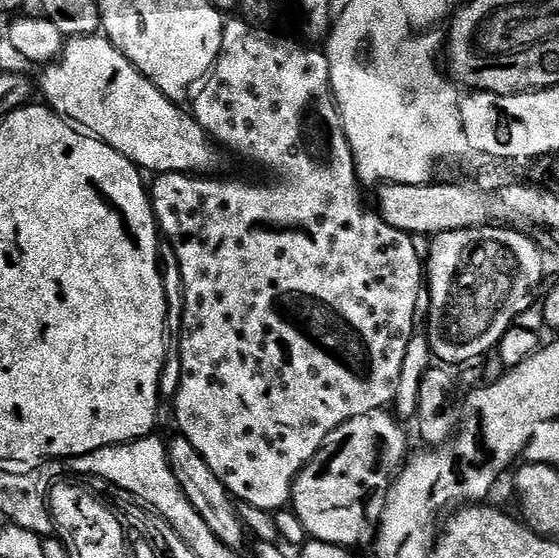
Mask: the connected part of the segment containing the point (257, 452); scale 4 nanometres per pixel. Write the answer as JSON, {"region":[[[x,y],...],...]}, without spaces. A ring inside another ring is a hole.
{"region":[[[229,18],[229,19],[226,19],[226,20],[225,20],[225,29],[224,29],[224,30],[223,30],[223,42],[222,42],[222,43],[221,43],[221,54],[220,54],[220,56],[219,56],[219,57],[217,57],[217,62],[216,62],[216,64],[215,64],[215,65],[214,65],[214,68],[213,68],[213,70],[212,70],[212,71],[211,71],[211,72],[210,72],[210,73],[209,73],[209,75],[208,75],[208,77],[207,77],[207,79],[206,79],[206,80],[205,80],[205,81],[204,81],[204,83],[202,83],[202,84],[201,84],[201,85],[200,85],[200,88],[199,88],[199,91],[198,91],[198,92],[197,92],[197,93],[196,93],[196,95],[194,95],[194,96],[193,96],[193,97],[192,97],[192,100],[193,100],[193,99],[194,99],[194,100],[193,100],[193,108],[192,108],[192,107],[191,107],[191,115],[192,115],[192,116],[194,116],[194,117],[195,117],[195,118],[196,118],[196,119],[197,119],[197,121],[198,121],[198,122],[199,122],[199,126],[200,126],[200,127],[201,127],[201,128],[203,128],[203,129],[206,129],[206,130],[214,130],[214,129],[213,129],[213,128],[261,128],[261,132],[237,132],[237,133],[235,133],[235,134],[234,134],[234,136],[229,136],[229,137],[227,137],[227,138],[226,138],[226,140],[225,140],[225,144],[226,144],[226,146],[227,146],[227,147],[229,147],[229,148],[234,148],[234,150],[235,150],[235,151],[237,151],[237,152],[238,152],[238,154],[239,154],[239,155],[241,155],[241,156],[242,156],[242,158],[243,158],[243,159],[245,159],[245,160],[254,160],[254,162],[255,162],[255,163],[257,163],[257,164],[258,164],[258,166],[259,166],[259,167],[261,167],[261,168],[266,168],[266,170],[267,170],[267,171],[269,171],[269,172],[270,172],[270,174],[271,174],[271,175],[273,175],[273,176],[277,176],[277,184],[248,184],[248,182],[247,182],[247,181],[245,181],[245,180],[209,180],[209,179],[213,179],[213,178],[206,178],[206,177],[205,177],[205,176],[204,176],[204,175],[201,175],[201,174],[186,174],[186,173],[184,173],[184,172],[166,172],[166,173],[164,173],[164,174],[161,174],[161,175],[158,175],[158,176],[157,176],[157,177],[156,177],[156,179],[154,179],[154,180],[157,180],[157,181],[155,181],[155,182],[154,182],[154,184],[151,184],[151,203],[152,203],[152,206],[153,206],[153,215],[154,215],[154,216],[156,216],[156,218],[157,218],[157,226],[158,226],[158,229],[159,229],[159,232],[160,232],[160,235],[161,235],[161,236],[162,236],[162,237],[164,237],[164,239],[165,239],[165,236],[166,236],[166,238],[167,238],[167,239],[169,239],[169,240],[166,240],[166,241],[167,241],[167,244],[168,244],[168,247],[170,247],[170,248],[172,248],[172,250],[173,250],[173,252],[174,252],[174,254],[175,254],[175,255],[177,255],[177,261],[178,261],[178,262],[179,262],[179,270],[180,270],[180,271],[181,271],[181,281],[182,281],[182,282],[183,282],[183,298],[184,298],[184,299],[185,299],[185,305],[184,305],[184,306],[183,306],[183,326],[182,326],[182,336],[181,336],[181,358],[182,358],[182,380],[181,380],[181,384],[180,384],[180,386],[179,386],[179,387],[178,387],[178,388],[177,388],[177,394],[176,394],[176,397],[175,397],[175,403],[177,403],[177,424],[178,424],[178,426],[179,426],[179,427],[181,427],[181,428],[178,428],[178,429],[179,429],[179,432],[180,432],[180,435],[183,435],[183,436],[185,436],[185,437],[186,437],[186,438],[187,438],[187,442],[191,442],[191,446],[195,446],[195,450],[199,450],[199,454],[203,454],[203,462],[207,462],[207,466],[211,466],[211,470],[212,470],[212,471],[213,471],[213,473],[214,473],[214,474],[215,474],[215,478],[219,478],[219,482],[223,482],[223,486],[224,486],[224,487],[225,487],[225,489],[226,489],[226,490],[227,490],[227,491],[229,491],[229,494],[230,494],[230,496],[232,496],[232,497],[234,497],[234,498],[236,498],[236,499],[237,499],[237,500],[238,500],[238,501],[240,501],[240,503],[242,503],[242,504],[250,504],[250,505],[251,505],[251,506],[259,506],[259,510],[263,510],[263,511],[264,511],[264,512],[272,512],[272,513],[274,513],[274,514],[277,514],[277,513],[280,513],[280,512],[279,512],[279,510],[280,510],[280,508],[281,508],[281,507],[283,507],[283,506],[284,506],[284,504],[285,504],[285,507],[286,507],[286,505],[288,505],[288,504],[289,504],[289,503],[290,503],[290,501],[292,501],[292,498],[293,498],[293,483],[295,483],[295,482],[296,482],[296,480],[297,480],[297,476],[298,476],[298,475],[299,475],[299,473],[301,473],[301,472],[302,472],[302,470],[303,470],[303,469],[305,469],[305,465],[307,465],[307,464],[309,464],[309,463],[311,463],[311,461],[313,461],[313,459],[315,459],[315,458],[316,458],[316,456],[317,456],[317,452],[318,452],[318,451],[319,451],[319,450],[320,450],[320,449],[321,449],[321,448],[322,448],[322,447],[323,447],[323,446],[324,446],[324,444],[325,444],[325,439],[326,439],[326,438],[328,438],[328,436],[329,436],[329,435],[330,435],[330,434],[332,434],[332,432],[334,432],[334,431],[335,431],[335,429],[336,429],[336,428],[338,428],[338,427],[339,427],[339,426],[343,426],[343,424],[344,424],[344,423],[345,423],[345,422],[347,422],[347,421],[348,421],[348,420],[350,420],[350,419],[351,419],[351,418],[359,418],[359,417],[360,417],[360,416],[362,416],[362,415],[363,415],[363,414],[371,414],[371,413],[372,413],[372,412],[380,412],[380,411],[382,411],[382,410],[385,410],[385,409],[388,409],[388,408],[389,408],[389,407],[390,407],[390,405],[392,405],[392,404],[393,404],[393,403],[394,403],[394,401],[395,401],[395,400],[396,400],[396,399],[397,399],[397,396],[398,396],[398,389],[399,389],[399,385],[400,385],[400,382],[401,382],[401,371],[402,371],[402,370],[403,370],[403,362],[404,362],[404,358],[405,358],[405,357],[407,357],[407,348],[408,348],[408,344],[409,344],[409,343],[410,343],[410,342],[412,342],[412,338],[413,338],[413,335],[414,335],[414,333],[415,333],[415,327],[413,327],[413,323],[415,323],[415,322],[416,322],[416,320],[417,320],[417,295],[419,295],[419,294],[420,294],[420,292],[421,292],[421,295],[422,295],[422,292],[423,292],[423,256],[422,256],[422,253],[421,253],[421,256],[420,256],[420,254],[419,254],[419,253],[417,253],[417,248],[416,248],[416,246],[415,246],[415,245],[413,245],[413,243],[415,243],[415,240],[414,240],[414,237],[413,237],[413,236],[412,236],[412,235],[410,235],[410,233],[407,233],[407,232],[400,232],[400,231],[399,231],[399,230],[395,230],[395,226],[391,226],[391,225],[390,225],[390,224],[389,224],[389,223],[387,223],[387,221],[386,221],[386,220],[385,220],[385,219],[384,219],[384,218],[382,218],[382,217],[381,217],[381,214],[380,214],[380,211],[377,211],[377,210],[373,210],[373,212],[368,212],[368,210],[367,210],[367,209],[365,209],[365,208],[364,208],[364,204],[365,204],[365,196],[364,196],[364,194],[363,194],[363,193],[361,193],[361,188],[362,188],[362,189],[363,189],[363,181],[361,181],[361,179],[360,179],[360,178],[359,178],[359,177],[358,177],[358,176],[357,176],[357,163],[355,163],[355,162],[354,162],[354,161],[353,161],[353,151],[352,151],[352,150],[351,150],[351,146],[350,146],[350,145],[349,145],[349,143],[348,143],[348,142],[347,142],[347,134],[346,134],[346,133],[345,133],[345,128],[344,128],[344,126],[343,126],[343,125],[341,125],[341,115],[340,115],[340,114],[339,114],[339,110],[338,110],[338,109],[337,109],[337,102],[336,102],[336,100],[334,100],[334,99],[333,99],[333,87],[332,87],[332,86],[331,86],[331,70],[330,70],[330,69],[329,69],[329,57],[328,57],[328,55],[326,55],[326,53],[325,53],[325,52],[324,52],[324,51],[322,51],[322,49],[321,49],[321,52],[320,52],[320,50],[319,50],[319,49],[317,49],[317,48],[320,48],[320,47],[317,47],[317,46],[306,46],[306,45],[305,45],[305,44],[304,44],[304,43],[302,43],[302,41],[301,41],[301,40],[300,40],[300,39],[297,39],[297,40],[273,40],[273,36],[272,36],[272,34],[271,34],[271,33],[269,33],[269,32],[268,32],[268,30],[267,30],[267,29],[265,29],[265,28],[252,28],[252,26],[251,26],[251,25],[249,25],[249,24],[248,24],[248,22],[247,22],[247,21],[245,21],[245,20],[231,20],[231,18]]]}

